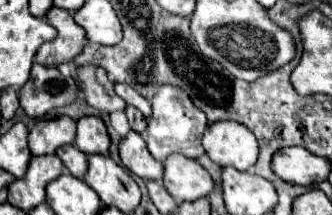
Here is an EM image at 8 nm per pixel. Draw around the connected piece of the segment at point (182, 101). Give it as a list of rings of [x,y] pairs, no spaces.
[[[162,86],[158,94],[152,98],[152,118],[142,136],[148,144],[150,154],[160,162],[164,162],[164,158],[168,158],[168,154],[174,154],[174,152],[184,154],[188,158],[198,158],[204,154],[202,134],[206,126],[208,124],[206,124],[204,112],[200,112],[182,90],[174,86]]]

